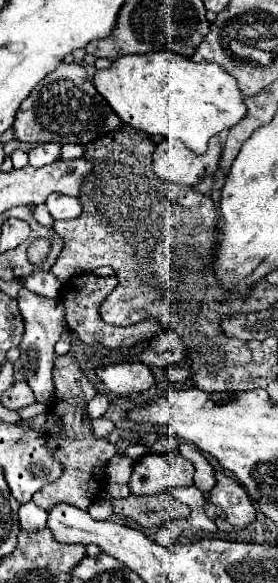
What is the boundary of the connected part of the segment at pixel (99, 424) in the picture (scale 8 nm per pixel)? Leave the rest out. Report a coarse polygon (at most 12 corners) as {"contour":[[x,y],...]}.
{"contour":[[98,417],[92,421],[96,437],[106,437],[114,429],[110,419]]}

